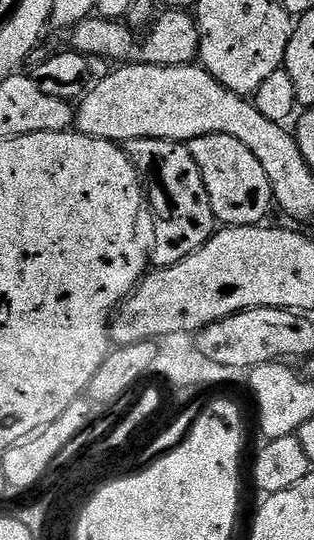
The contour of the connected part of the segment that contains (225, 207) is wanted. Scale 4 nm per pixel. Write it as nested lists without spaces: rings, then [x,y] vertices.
[[[203,135],[188,142],[188,146],[195,163],[199,163],[214,218],[225,227],[262,224],[274,200],[271,183],[267,183],[267,171],[263,171],[259,159],[255,159],[239,139],[231,139],[231,135]]]

